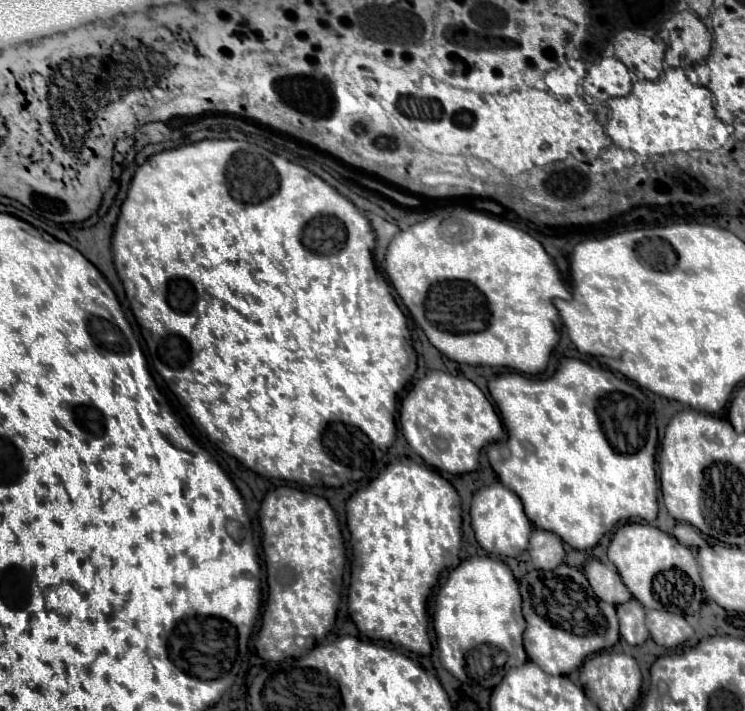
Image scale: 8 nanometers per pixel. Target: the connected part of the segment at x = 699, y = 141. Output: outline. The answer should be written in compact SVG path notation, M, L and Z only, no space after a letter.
M669 68L659 80L639 80L633 84L629 96L609 98L607 134L613 144L623 150L633 150L639 156L689 152L689 150L717 150L727 138L727 126L715 116L713 94L703 86L693 86L683 68Z

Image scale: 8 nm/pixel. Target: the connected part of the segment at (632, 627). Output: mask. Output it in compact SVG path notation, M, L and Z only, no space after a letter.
M633 598L617 606L617 616L619 616L621 638L631 646L645 644L645 640L649 638L649 632L645 628L645 608Z

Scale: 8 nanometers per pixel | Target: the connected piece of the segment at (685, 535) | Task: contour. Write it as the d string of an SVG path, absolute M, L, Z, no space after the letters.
M675 524L675 528L671 530L671 536L675 536L681 544L685 544L687 548L699 548L705 546L707 542L701 538L699 530L693 528L691 524Z

